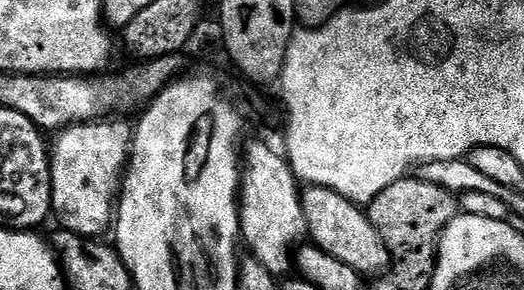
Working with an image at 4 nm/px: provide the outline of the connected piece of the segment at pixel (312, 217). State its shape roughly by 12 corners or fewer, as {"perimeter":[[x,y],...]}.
{"perimeter":[[328,188],[301,195],[314,247],[360,274],[393,254],[360,205]]}

